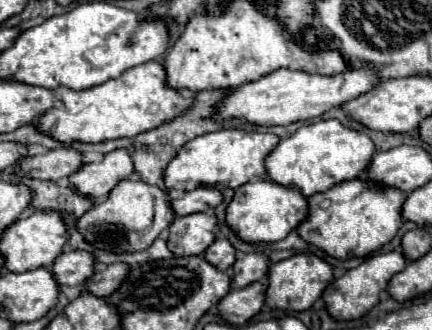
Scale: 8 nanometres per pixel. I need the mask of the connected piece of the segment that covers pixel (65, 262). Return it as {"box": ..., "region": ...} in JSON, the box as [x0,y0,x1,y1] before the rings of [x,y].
{"box":[53,250,95,286],"region":[[[65,250],[53,264],[53,274],[61,286],[83,286],[95,272],[95,256],[85,250]]]}

